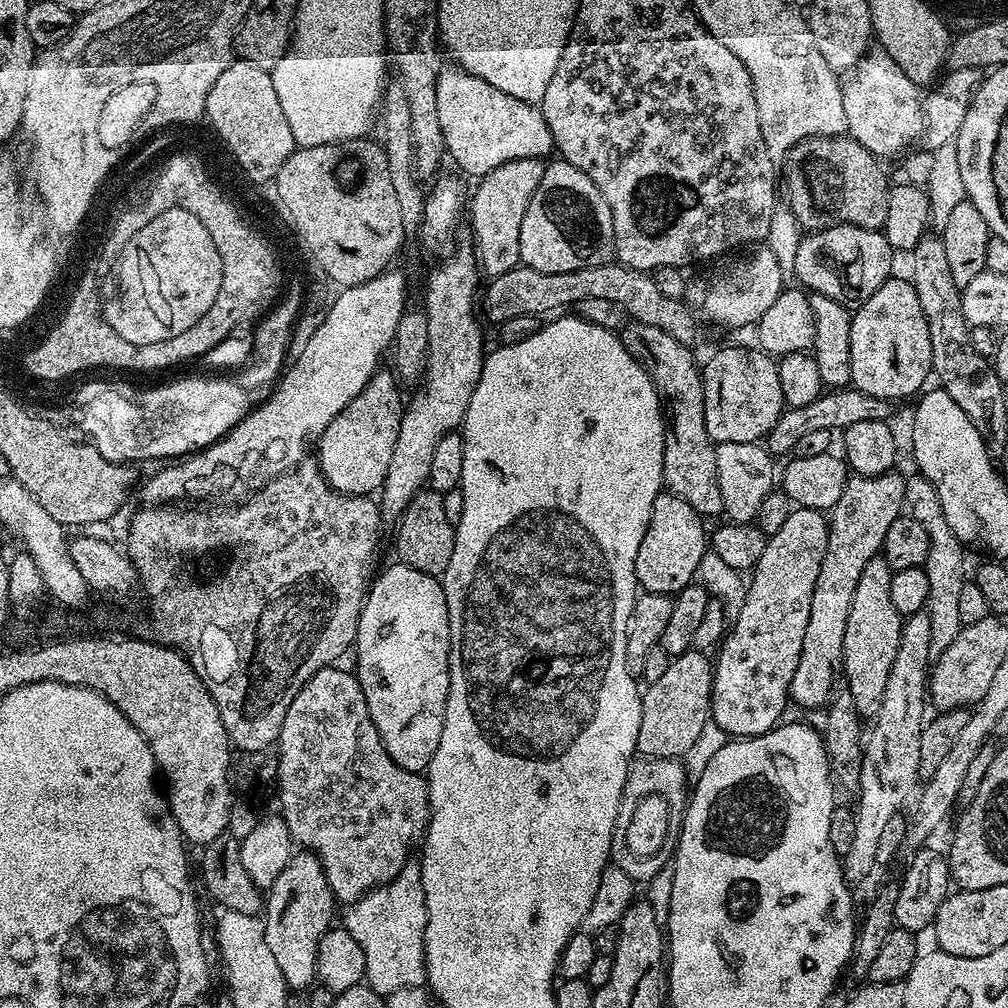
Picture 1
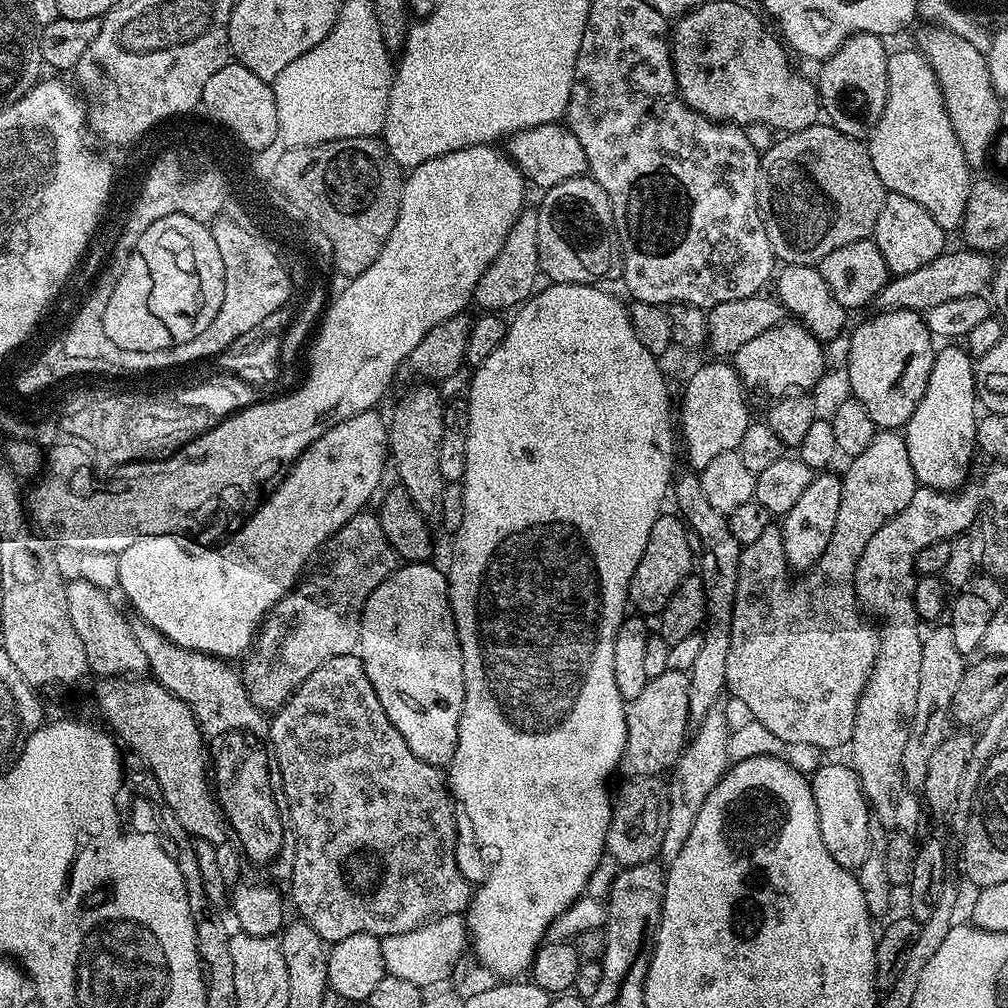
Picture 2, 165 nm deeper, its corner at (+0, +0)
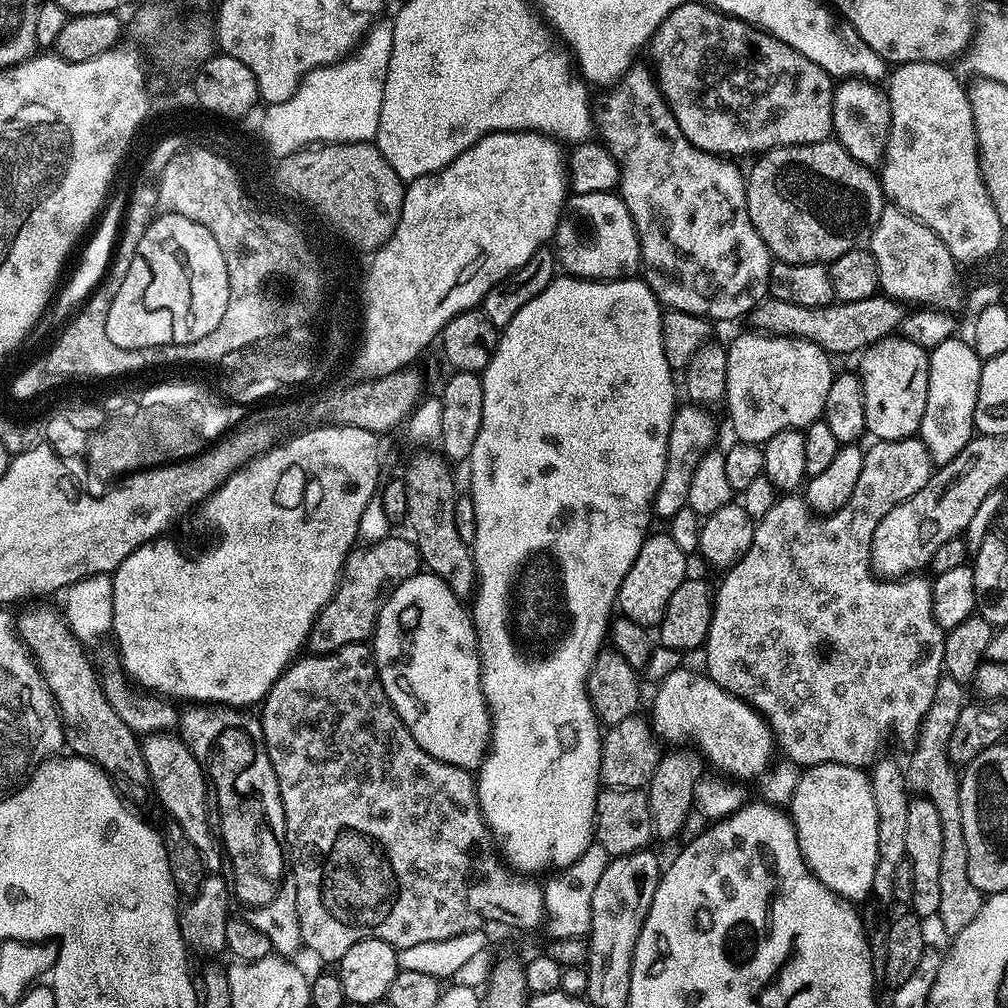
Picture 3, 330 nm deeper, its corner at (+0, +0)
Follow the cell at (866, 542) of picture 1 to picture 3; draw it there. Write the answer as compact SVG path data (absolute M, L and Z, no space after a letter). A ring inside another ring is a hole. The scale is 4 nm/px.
M919 438L872 442L872 445L867 445L862 462L862 475L854 485L854 494L850 494L850 502L846 502L846 506L842 506L837 512L814 514L803 495L781 495L776 503L770 506L770 510L766 510L763 518L755 521L752 541L746 554L723 573L724 581L721 582L720 589L718 587L715 589L712 621L702 649L703 671L722 690L744 700L768 721L768 727L772 729L779 751L781 748L788 755L785 757L797 766L813 768L815 764L841 764L868 770L881 759L880 751L883 750L891 732L894 739L908 745L911 745L920 734L920 726L930 710L930 702L934 702L934 690L938 690L940 677L945 675L946 632L938 626L934 616L931 583L900 584L904 582L881 582L877 579L872 566L872 539L874 530L878 530L878 522L882 522L882 518L886 518L886 514L890 514L890 510L894 510L898 502L906 502L910 494L918 494L918 490L926 486L933 471L934 465L930 454Z

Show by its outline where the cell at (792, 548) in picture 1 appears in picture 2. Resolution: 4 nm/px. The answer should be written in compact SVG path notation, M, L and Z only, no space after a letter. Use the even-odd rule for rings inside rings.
M824 470L813 475L810 486L806 486L802 498L798 498L798 502L794 502L794 506L790 506L788 513L782 517L782 555L793 573L803 574L813 568L818 558L822 558L830 542L830 534L834 534L834 522L838 522L838 506L842 506L844 482L839 475L831 476L832 474L831 471Z

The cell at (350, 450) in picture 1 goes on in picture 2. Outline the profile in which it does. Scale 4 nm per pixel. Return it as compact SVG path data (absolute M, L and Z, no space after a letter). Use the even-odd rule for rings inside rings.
M373 410L371 412L363 412L362 414L354 414L354 418L346 418L346 422L338 422L338 426L326 430L326 434L322 434L322 438L314 441L296 459L295 464L291 465L283 473L282 479L271 489L273 492L270 493L271 491L269 491L267 493L267 496L269 495L268 501L266 501L266 496L263 503L237 527L235 532L231 533L219 546L209 547L212 548L209 552L187 552L180 545L183 543L174 542L173 537L170 536L147 536L146 538L138 538L138 542L130 542L130 546L126 546L126 550L122 550L116 556L116 561L118 562L118 578L120 579L119 591L124 591L125 598L132 603L132 608L136 611L135 615L150 626L154 626L154 630L158 630L166 638L170 638L170 642L174 642L191 652L204 652L208 656L217 656L225 662L231 661L233 659L231 656L243 657L251 649L256 633L259 632L260 625L264 623L264 617L272 611L272 607L287 592L292 591L300 583L306 569L317 559L318 553L327 545L328 539L342 526L346 526L346 522L350 522L350 518L354 518L359 512L365 511L369 507L368 499L372 495L374 495L373 497L377 495L376 487L379 486L380 479L384 476L384 460L386 464L390 456L388 451L388 424L385 417L383 420L378 413L379 411Z

